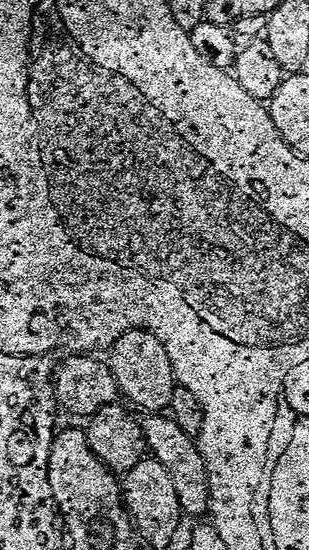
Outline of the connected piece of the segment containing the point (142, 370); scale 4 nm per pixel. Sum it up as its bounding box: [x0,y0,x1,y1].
[110,328,178,414]

